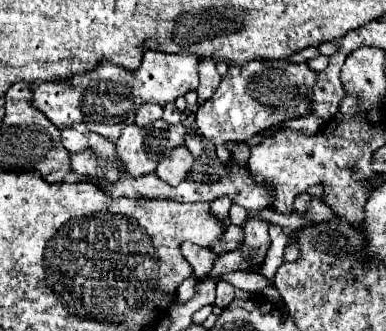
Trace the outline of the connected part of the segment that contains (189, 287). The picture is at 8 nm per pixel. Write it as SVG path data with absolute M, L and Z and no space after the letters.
M191 275L189 279L185 279L179 285L179 289L177 289L177 301L181 301L181 303L189 301L195 295L195 289L197 289L197 281L195 281L195 275Z

